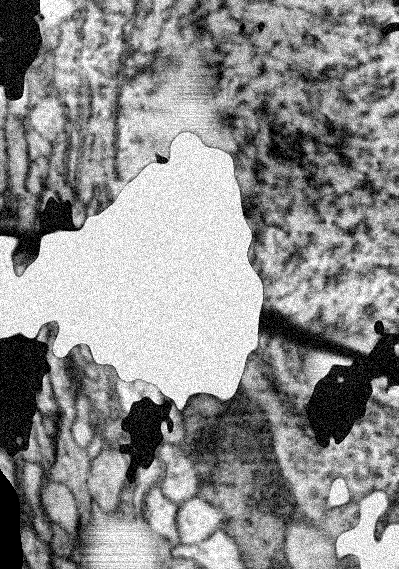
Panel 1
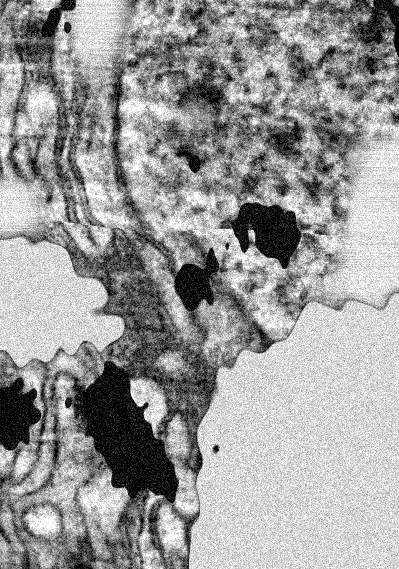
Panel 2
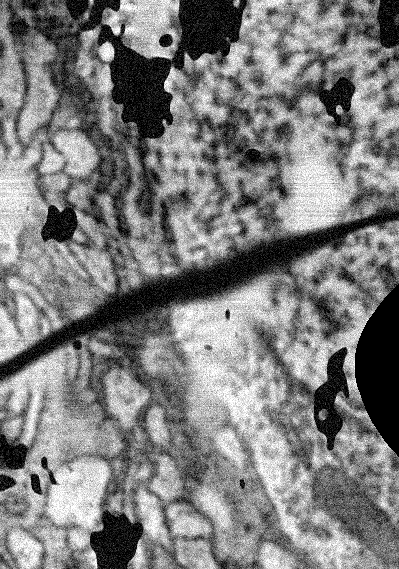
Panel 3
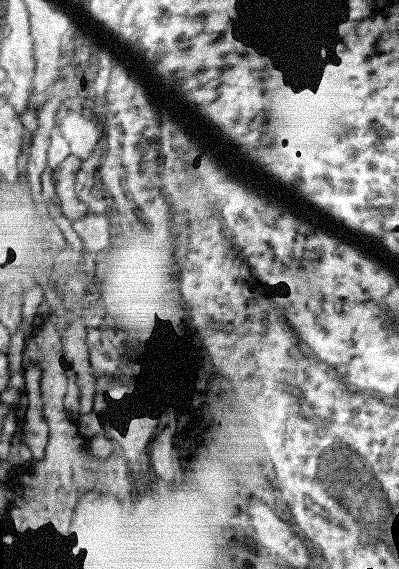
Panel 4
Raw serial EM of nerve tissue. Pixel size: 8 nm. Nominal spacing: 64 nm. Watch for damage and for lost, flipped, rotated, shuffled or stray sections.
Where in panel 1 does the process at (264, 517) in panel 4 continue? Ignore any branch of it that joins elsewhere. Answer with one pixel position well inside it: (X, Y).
(315, 560)

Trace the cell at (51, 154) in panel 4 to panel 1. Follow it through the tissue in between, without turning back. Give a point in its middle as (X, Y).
(38, 147)

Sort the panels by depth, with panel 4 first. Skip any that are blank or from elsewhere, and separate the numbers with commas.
4, 3, 2, 1

